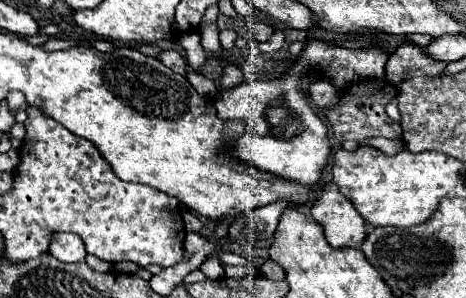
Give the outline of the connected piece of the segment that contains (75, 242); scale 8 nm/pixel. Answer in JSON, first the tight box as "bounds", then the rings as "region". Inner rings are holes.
{"bounds":[50,233,86,263],"region":[[[56,233],[50,243],[50,255],[64,263],[78,263],[84,261],[86,249],[78,235],[74,233]]]}

